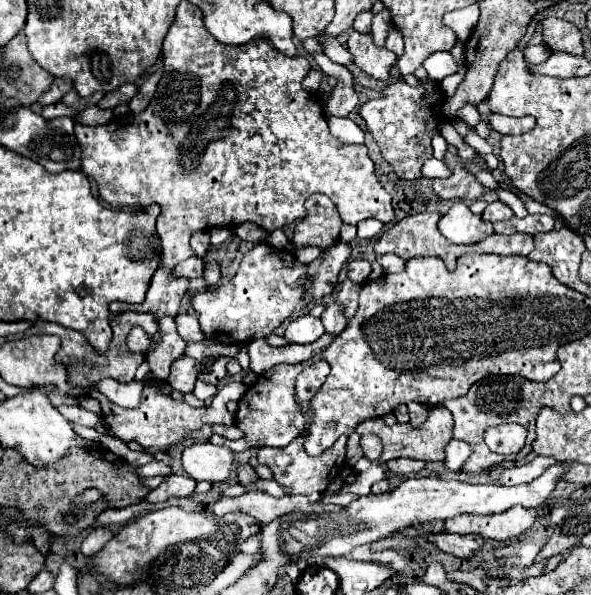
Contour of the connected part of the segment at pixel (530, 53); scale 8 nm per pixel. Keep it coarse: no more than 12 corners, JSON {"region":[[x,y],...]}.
{"region":[[544,45],[524,49],[530,65],[544,63],[550,57]]}

